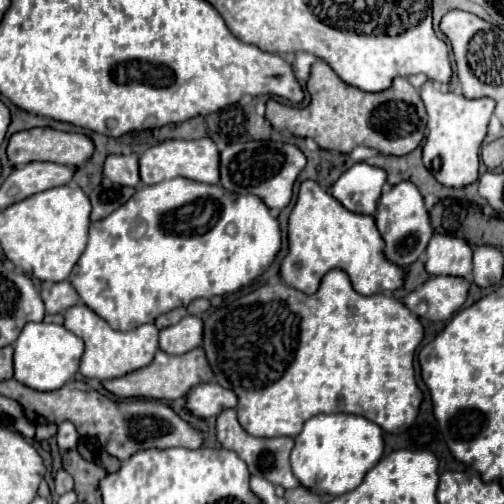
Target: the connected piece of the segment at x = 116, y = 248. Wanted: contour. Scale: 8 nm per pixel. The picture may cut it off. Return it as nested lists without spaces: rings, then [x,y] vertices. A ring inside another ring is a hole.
[[[176,178],[176,180],[168,180],[164,184],[142,186],[140,190],[136,190],[136,194],[126,204],[122,204],[110,216],[106,216],[106,218],[102,218],[98,222],[92,222],[90,224],[90,232],[88,232],[88,246],[86,246],[84,254],[78,258],[78,262],[74,264],[74,268],[72,268],[70,276],[68,276],[68,282],[76,288],[80,300],[88,308],[92,308],[100,318],[104,318],[114,330],[132,330],[132,328],[138,328],[140,324],[154,322],[156,316],[160,316],[164,312],[170,312],[170,310],[180,308],[180,306],[188,306],[196,298],[212,298],[212,296],[222,296],[222,294],[240,290],[242,286],[250,284],[256,276],[260,276],[274,262],[278,250],[280,250],[280,226],[278,226],[278,220],[274,216],[270,216],[268,208],[260,202],[260,198],[256,198],[252,194],[236,196],[234,192],[228,192],[222,186],[216,186],[216,184],[196,184],[192,180]],[[230,222],[234,222],[238,226],[238,234],[236,236],[228,236],[224,232],[226,224],[230,224]]]

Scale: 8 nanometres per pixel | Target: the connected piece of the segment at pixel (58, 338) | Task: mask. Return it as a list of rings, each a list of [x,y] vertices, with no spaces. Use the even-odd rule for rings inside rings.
[[[28,322],[22,328],[14,348],[14,380],[40,392],[58,390],[78,372],[82,352],[84,342],[64,326],[46,322]]]

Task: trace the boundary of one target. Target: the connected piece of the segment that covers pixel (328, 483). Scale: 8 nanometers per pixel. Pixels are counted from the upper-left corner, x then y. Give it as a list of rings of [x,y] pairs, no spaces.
[[[318,414],[312,416],[294,440],[292,472],[300,484],[316,494],[340,496],[356,488],[376,466],[384,452],[382,428],[356,414]]]

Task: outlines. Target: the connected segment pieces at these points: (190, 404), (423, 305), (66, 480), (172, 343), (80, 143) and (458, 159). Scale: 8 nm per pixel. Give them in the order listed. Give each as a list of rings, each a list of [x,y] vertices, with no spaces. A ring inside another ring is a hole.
[[[208,382],[190,388],[184,408],[186,412],[198,418],[212,418],[218,416],[222,410],[234,406],[236,406],[236,394],[232,390],[226,390],[216,382]]]
[[[432,276],[420,288],[410,292],[404,304],[416,316],[428,320],[448,320],[466,300],[470,282],[466,278]]]
[[[60,468],[54,476],[55,491],[58,495],[62,495],[66,492],[74,489],[74,481],[68,472]]]
[[[184,316],[178,324],[160,330],[160,350],[166,354],[184,354],[202,340],[202,320],[196,316]]]
[[[30,128],[30,130],[20,130],[14,132],[8,140],[8,160],[12,166],[22,166],[34,160],[42,162],[56,162],[56,164],[66,164],[66,166],[80,166],[84,164],[94,152],[94,144],[88,136],[84,134],[70,134],[70,132],[58,132],[54,128]]]
[[[426,82],[420,88],[420,96],[428,112],[428,136],[422,152],[424,166],[442,186],[448,188],[462,188],[476,182],[480,166],[480,146],[486,136],[486,128],[496,102],[492,98],[468,100],[454,92],[442,92],[434,82]]]

